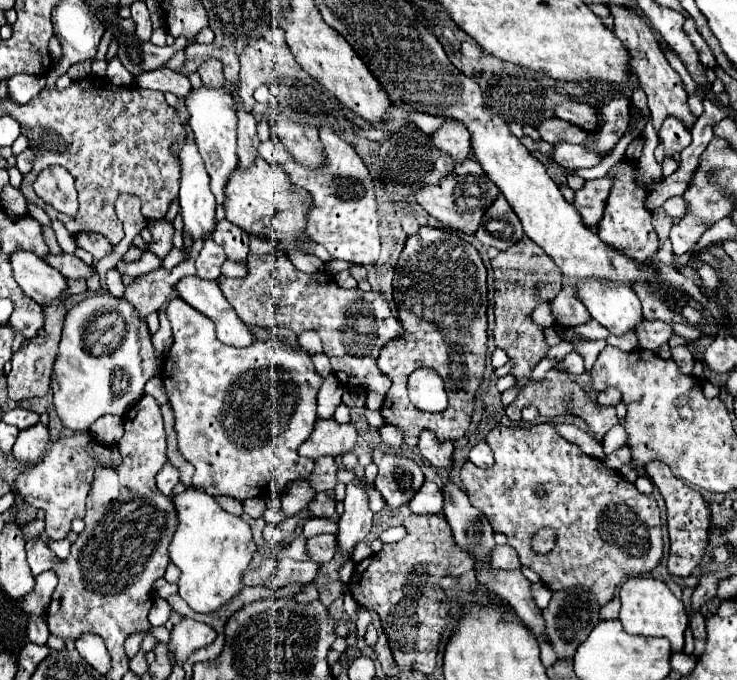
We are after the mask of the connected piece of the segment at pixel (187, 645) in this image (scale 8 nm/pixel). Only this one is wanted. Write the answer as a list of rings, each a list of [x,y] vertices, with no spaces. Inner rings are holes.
[[[182,616],[180,624],[172,628],[172,638],[170,638],[170,652],[174,654],[174,662],[184,664],[194,650],[212,644],[214,638],[216,630],[212,626]]]

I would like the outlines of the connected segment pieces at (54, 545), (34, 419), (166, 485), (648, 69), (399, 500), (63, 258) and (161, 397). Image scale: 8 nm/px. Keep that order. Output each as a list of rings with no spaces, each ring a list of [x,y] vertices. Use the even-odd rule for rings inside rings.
[[[45,532],[41,533],[40,537],[59,558],[65,559],[69,556],[71,543],[67,539],[59,541],[49,540]]]
[[[14,408],[14,410],[6,412],[2,420],[4,420],[6,424],[14,424],[14,426],[18,426],[20,430],[24,430],[24,428],[30,428],[32,424],[38,424],[40,416],[38,416],[36,412],[32,412],[32,410],[26,410],[26,408]]]
[[[166,462],[164,468],[156,474],[156,486],[158,486],[158,492],[162,492],[164,496],[172,496],[172,488],[176,486],[178,482],[178,470]]]
[[[606,4],[610,10],[610,16],[614,18],[614,34],[620,38],[620,42],[624,44],[624,48],[628,48],[630,52],[630,70],[632,74],[638,78],[642,90],[648,96],[648,108],[652,112],[652,122],[656,132],[658,133],[663,121],[668,116],[674,116],[678,120],[682,120],[682,124],[692,130],[694,122],[698,120],[696,114],[692,114],[692,110],[688,108],[688,94],[684,90],[684,84],[680,80],[680,76],[672,70],[672,66],[668,64],[654,30],[646,24],[646,20],[634,10],[634,8],[622,8],[618,4]]]
[[[374,450],[372,462],[378,466],[374,488],[384,496],[390,508],[406,504],[424,482],[424,474],[412,458]]]
[[[60,252],[60,254],[46,254],[44,258],[46,262],[50,262],[56,270],[62,272],[62,276],[66,278],[88,278],[90,272],[92,272],[92,266],[86,266],[80,258],[76,258],[74,254],[66,254],[66,252]]]
[[[152,378],[148,384],[146,384],[146,394],[150,394],[150,396],[154,396],[156,398],[156,402],[162,406],[162,404],[166,404],[168,402],[168,396],[166,396],[166,390],[164,390],[164,384],[162,384],[162,380],[160,378]]]

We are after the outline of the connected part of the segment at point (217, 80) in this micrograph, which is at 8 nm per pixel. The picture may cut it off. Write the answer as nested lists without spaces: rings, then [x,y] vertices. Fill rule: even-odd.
[[[214,58],[206,60],[198,68],[198,74],[200,74],[202,82],[208,84],[208,86],[214,86],[214,84],[216,86],[222,86],[224,84],[224,74],[222,74],[222,62],[220,60],[214,60]]]

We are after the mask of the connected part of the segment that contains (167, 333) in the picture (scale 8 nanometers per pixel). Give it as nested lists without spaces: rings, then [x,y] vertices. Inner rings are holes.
[[[164,308],[160,310],[158,316],[160,316],[160,330],[152,336],[152,340],[154,340],[156,350],[158,350],[160,354],[166,354],[166,352],[170,350],[170,346],[172,346],[172,330],[170,330],[170,322],[168,322],[168,318],[166,318]]]

